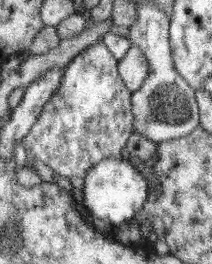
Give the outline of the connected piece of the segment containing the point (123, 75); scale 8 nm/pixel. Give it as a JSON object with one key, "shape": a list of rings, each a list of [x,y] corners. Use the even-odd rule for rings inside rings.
{"shape":[[[132,45],[130,53],[118,59],[118,75],[130,88],[130,92],[134,93],[142,88],[148,74],[150,74],[150,61],[146,59],[146,53],[140,46]]]}

